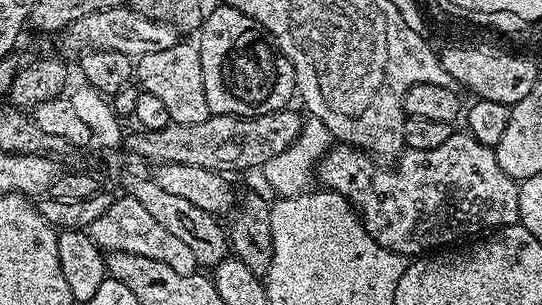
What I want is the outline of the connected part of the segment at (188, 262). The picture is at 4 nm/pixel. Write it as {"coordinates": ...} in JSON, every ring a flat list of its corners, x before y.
{"coordinates":[[113,200,110,211,106,211,102,219,94,219,92,226,87,229,86,232,92,236,96,245,108,253,130,251,130,255,156,259,179,274,192,274,197,270,194,255,191,254,190,247,186,247,186,243,181,243,175,235,170,235,170,231,158,227,157,221,136,201,123,200]]}

